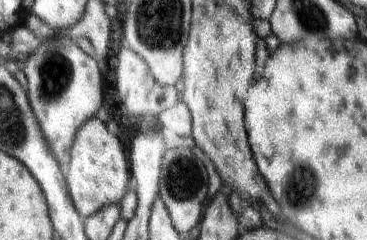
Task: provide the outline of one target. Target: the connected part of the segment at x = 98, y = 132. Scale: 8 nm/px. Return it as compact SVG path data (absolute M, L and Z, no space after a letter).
M95 115L76 132L65 180L73 204L83 220L110 204L120 203L132 187L128 164L118 138L111 135L106 124Z

